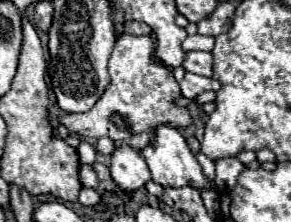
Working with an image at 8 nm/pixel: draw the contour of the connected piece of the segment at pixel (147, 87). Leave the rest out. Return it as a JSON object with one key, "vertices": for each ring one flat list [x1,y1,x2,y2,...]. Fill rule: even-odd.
{"vertices":[[119,34,109,58,109,74,109,86,89,112,67,114,61,118,61,124,65,124,71,132,79,134,81,138,107,136,115,142,115,146,127,144,141,152,145,146,149,146,157,126,169,124,173,128,187,128,191,124,189,110,175,104,175,100,181,96,181,88,173,78,173,72,155,60,151,36]]}

